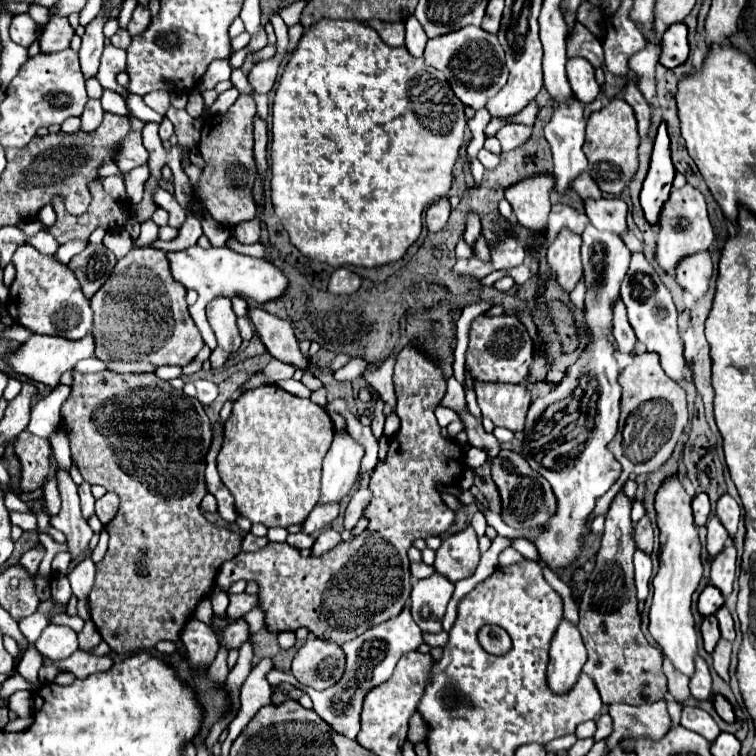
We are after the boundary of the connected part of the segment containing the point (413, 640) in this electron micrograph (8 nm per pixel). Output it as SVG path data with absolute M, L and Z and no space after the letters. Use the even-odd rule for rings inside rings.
M406 607L398 617L390 619L390 621L386 621L386 623L382 623L382 625L376 625L376 627L368 629L366 633L362 633L360 637L356 637L356 639L344 643L344 645L342 645L342 651L344 651L344 655L346 655L344 675L342 675L342 679L340 679L336 685L332 685L330 689L324 689L324 691L320 691L320 693L310 693L310 691L306 691L306 693L310 695L310 699L312 699L312 703L314 703L312 709L314 709L314 711L320 715L320 719L326 721L336 733L340 733L340 735L344 735L344 737L348 737L348 739L356 739L356 735L358 735L358 731L360 731L360 711L362 711L362 701L364 701L364 697L366 697L374 687L382 685L382 683L392 675L392 671L394 671L398 659L400 659L404 653L414 651L418 645L422 645L422 631L420 631L420 627L416 627L416 623L414 623L414 619L412 619L408 607Z

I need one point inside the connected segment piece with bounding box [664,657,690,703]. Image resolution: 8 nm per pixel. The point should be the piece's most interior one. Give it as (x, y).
(677, 683)

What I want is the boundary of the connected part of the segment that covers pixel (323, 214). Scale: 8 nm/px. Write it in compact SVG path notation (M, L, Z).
M322 19L314 27L306 29L296 51L292 53L274 99L274 127L272 127L272 145L270 145L270 171L272 171L272 205L274 211L288 231L290 243L308 259L316 259L320 263L328 263L332 267L382 267L386 263L398 261L412 243L422 233L422 213L428 209L436 199L448 197L448 191L452 187L452 167L458 159L458 151L464 143L464 131L466 131L466 117L464 117L464 105L450 97L452 89L448 87L448 81L444 79L442 71L436 71L434 67L428 67L424 59L416 59L408 55L406 47L390 47L386 45L380 35L360 23L360 21L332 21Z

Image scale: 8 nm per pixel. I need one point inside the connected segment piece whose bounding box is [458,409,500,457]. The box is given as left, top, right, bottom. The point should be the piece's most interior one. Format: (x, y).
(476, 435)

